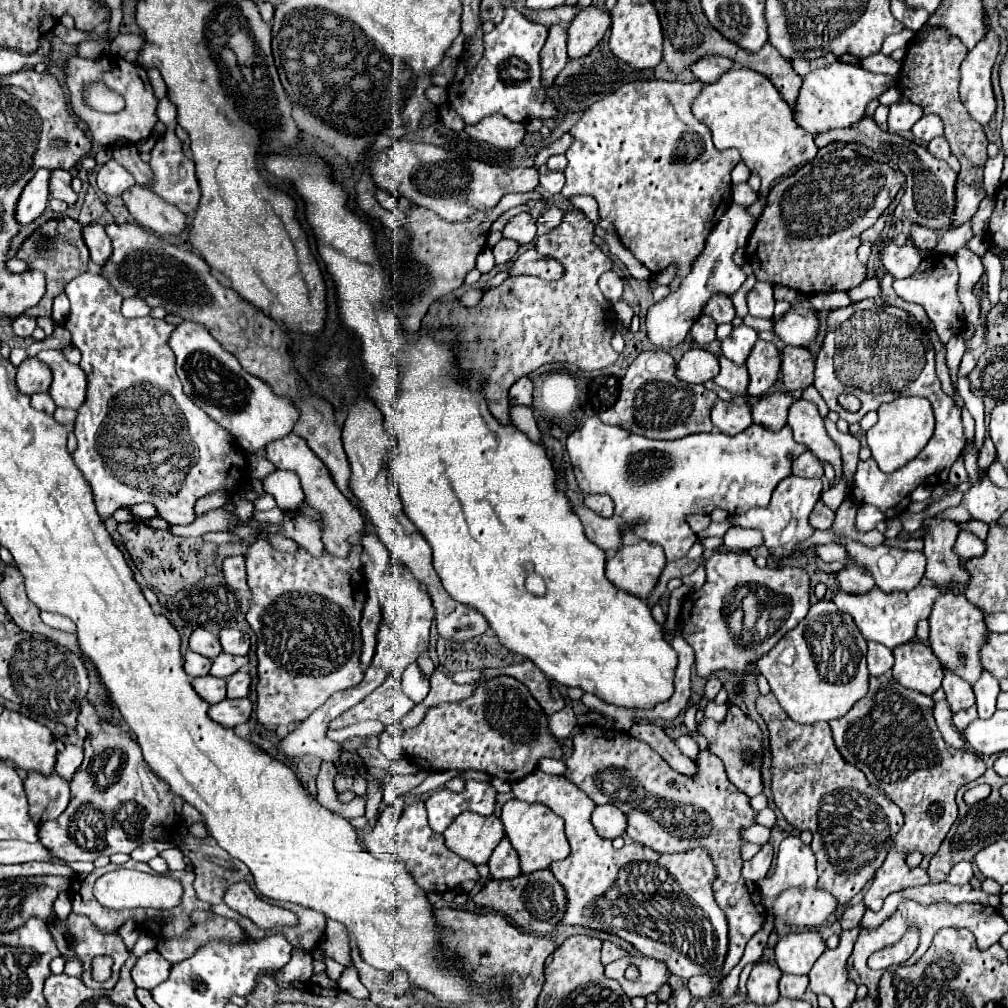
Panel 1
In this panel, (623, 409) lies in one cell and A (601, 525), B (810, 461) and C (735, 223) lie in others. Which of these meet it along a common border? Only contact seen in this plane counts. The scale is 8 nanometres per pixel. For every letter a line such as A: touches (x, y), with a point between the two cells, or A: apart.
A: apart
B: apart
C: touches (660, 349)

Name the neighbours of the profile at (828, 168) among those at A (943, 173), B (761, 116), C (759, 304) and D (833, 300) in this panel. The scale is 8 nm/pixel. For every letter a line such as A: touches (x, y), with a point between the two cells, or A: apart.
A: touches (904, 177)
B: touches (776, 181)
C: touches (765, 280)
D: touches (827, 292)

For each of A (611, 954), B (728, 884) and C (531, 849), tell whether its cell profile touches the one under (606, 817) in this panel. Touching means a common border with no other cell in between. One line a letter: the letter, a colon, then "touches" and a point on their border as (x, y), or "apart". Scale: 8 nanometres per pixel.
A: apart
B: touches (619, 810)
C: apart

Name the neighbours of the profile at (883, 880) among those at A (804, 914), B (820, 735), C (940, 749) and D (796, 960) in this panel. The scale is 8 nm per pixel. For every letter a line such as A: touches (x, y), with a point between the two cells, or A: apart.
A: apart
B: touches (883, 861)
C: touches (900, 849)
D: apart

